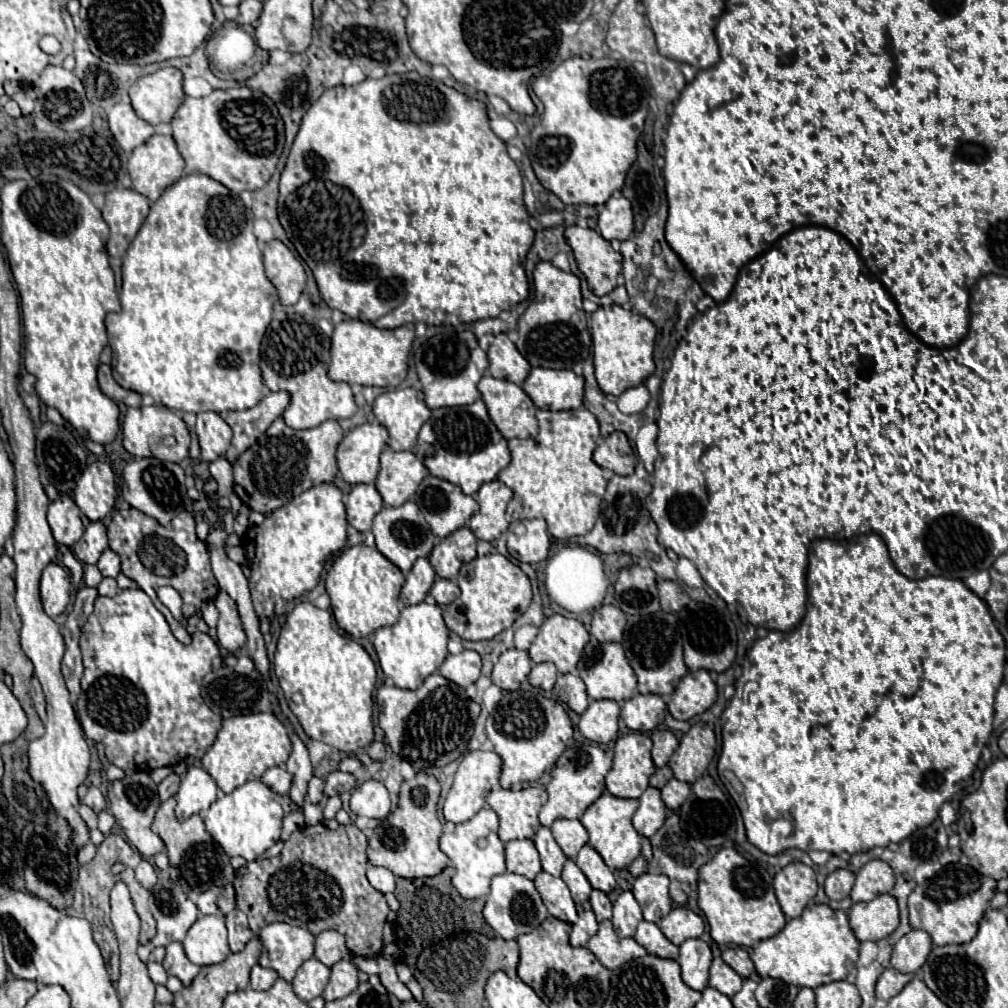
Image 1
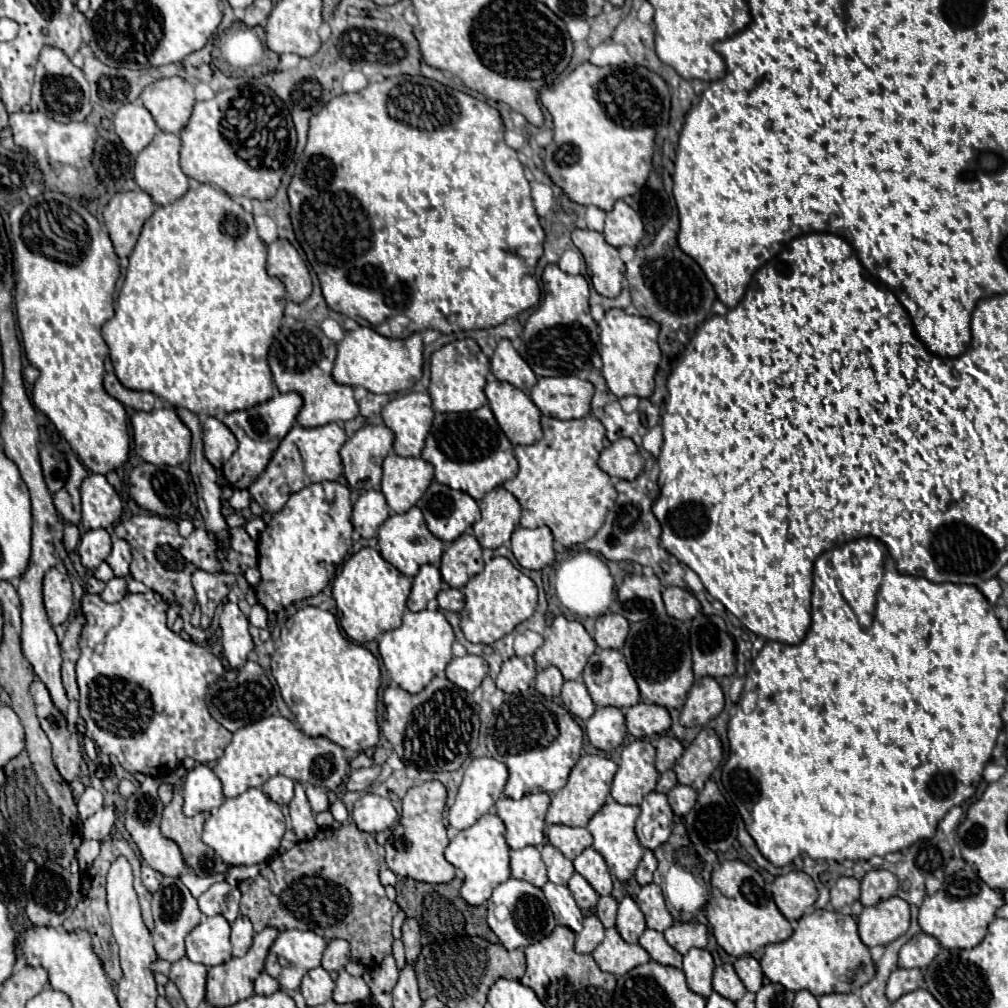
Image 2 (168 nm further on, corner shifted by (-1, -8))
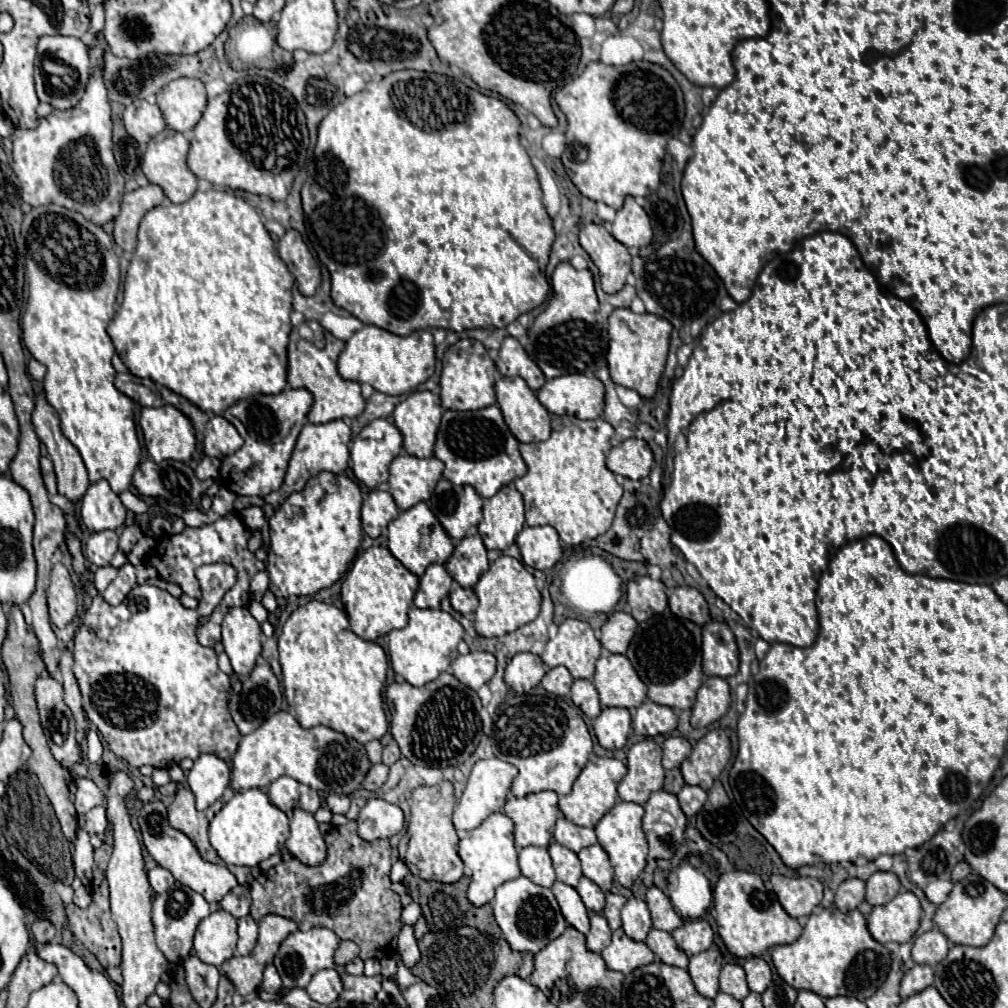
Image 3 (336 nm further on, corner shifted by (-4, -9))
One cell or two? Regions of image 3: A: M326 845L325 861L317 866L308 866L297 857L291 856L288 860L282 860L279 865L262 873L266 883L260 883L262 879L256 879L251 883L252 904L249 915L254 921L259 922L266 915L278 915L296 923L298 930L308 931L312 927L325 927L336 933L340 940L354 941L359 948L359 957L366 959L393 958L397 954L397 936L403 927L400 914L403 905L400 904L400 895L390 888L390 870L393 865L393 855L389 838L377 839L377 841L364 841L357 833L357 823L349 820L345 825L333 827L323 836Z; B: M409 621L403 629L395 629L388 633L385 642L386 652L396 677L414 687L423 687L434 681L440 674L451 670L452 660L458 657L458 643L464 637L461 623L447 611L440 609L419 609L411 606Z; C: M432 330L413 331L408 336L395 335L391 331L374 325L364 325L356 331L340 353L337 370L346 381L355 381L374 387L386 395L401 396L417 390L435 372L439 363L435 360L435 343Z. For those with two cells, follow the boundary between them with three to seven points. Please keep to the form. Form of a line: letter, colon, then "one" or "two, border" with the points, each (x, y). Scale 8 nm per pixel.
A: one
B: one
C: one

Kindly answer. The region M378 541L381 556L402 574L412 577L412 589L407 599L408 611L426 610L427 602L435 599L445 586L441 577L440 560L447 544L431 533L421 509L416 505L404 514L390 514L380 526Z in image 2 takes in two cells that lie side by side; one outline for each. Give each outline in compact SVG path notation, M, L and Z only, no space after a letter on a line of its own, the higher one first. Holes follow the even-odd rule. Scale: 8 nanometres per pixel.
M416 505L404 514L390 514L389 518L380 526L378 541L378 551L381 556L402 574L409 577L415 577L420 566L424 564L440 567L440 560L447 545L431 533L421 509Z
M431 564L420 566L417 575L412 577L412 589L407 599L408 611L426 610L427 602L435 599L444 586L440 567Z

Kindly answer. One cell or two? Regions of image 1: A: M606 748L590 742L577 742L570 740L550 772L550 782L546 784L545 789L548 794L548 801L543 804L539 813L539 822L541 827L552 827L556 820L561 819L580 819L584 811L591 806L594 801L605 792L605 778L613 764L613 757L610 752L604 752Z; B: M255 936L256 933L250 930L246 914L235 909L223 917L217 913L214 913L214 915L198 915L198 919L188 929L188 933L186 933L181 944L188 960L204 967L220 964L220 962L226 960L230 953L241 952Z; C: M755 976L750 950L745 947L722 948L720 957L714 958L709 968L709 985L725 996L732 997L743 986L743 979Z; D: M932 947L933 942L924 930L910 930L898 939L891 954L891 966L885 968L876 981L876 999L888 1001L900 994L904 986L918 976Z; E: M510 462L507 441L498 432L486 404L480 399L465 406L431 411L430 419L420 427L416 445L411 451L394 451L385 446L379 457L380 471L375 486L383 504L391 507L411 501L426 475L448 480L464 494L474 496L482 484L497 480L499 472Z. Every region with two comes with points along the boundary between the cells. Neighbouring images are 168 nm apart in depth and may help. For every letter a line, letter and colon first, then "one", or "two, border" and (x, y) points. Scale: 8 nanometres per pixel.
A: one
B: two, border (224, 916), (226, 941), (231, 952)
C: two, border (720, 957), (732, 968), (743, 978)
D: two, border (891, 964), (900, 972), (915, 975)
E: two, border (411, 450), (421, 462), (429, 474)

